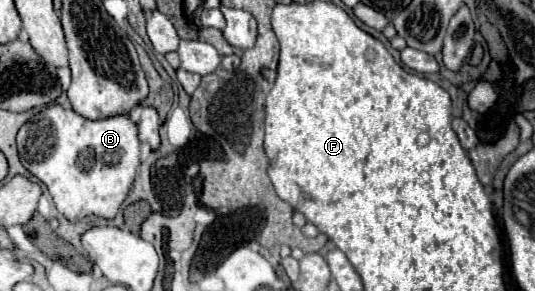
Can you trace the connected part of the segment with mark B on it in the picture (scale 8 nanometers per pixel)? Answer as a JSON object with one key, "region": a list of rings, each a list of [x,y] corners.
{"region":[[[61,103],[47,105],[21,127],[17,133],[17,149],[23,167],[47,185],[57,211],[63,213],[69,221],[79,221],[87,215],[113,219],[125,201],[141,163],[141,141],[137,137],[137,125],[129,115],[113,115],[113,119],[91,121],[83,115],[77,115],[73,109],[65,109]]]}

